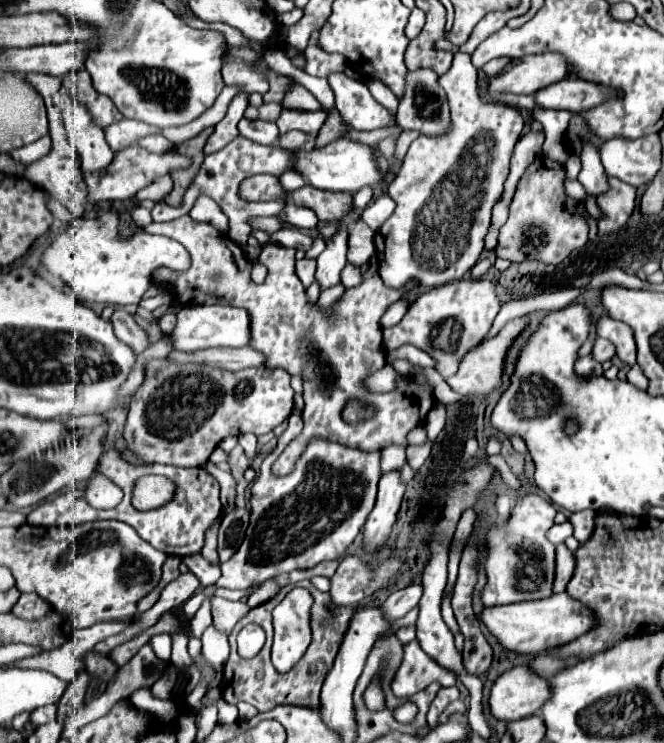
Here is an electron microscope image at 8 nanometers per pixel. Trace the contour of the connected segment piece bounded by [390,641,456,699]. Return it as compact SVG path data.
M410 641L404 645L404 657L396 671L396 677L390 683L390 689L396 697L408 699L414 693L422 691L431 683L440 683L442 687L456 685L454 671L440 667L422 651L418 641Z

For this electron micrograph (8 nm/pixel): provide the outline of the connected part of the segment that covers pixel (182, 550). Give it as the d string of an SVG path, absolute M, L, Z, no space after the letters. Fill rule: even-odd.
M150 465L150 469L154 469L154 473L146 473L146 475L164 475L176 485L176 493L174 493L174 499L170 503L158 509L144 511L144 513L134 509L130 503L130 509L126 509L126 513L122 513L122 517L118 517L118 509L122 509L122 505L126 505L126 497L122 499L122 503L118 507L108 509L108 511L94 509L86 501L84 503L78 501L74 505L74 523L66 523L66 525L78 525L78 523L100 521L100 519L116 519L116 521L122 521L122 523L128 523L130 527L134 527L136 533L144 541L148 541L152 547L160 549L166 555L186 557L186 555L200 553L204 547L206 531L222 515L218 481L200 467L184 469L184 467L174 467L174 465Z

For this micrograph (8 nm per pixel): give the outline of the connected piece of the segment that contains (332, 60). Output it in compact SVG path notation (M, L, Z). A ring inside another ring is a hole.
M318 33L310 35L308 47L306 47L306 73L314 77L326 77L330 71L344 71L346 59L338 53L326 53L318 47Z

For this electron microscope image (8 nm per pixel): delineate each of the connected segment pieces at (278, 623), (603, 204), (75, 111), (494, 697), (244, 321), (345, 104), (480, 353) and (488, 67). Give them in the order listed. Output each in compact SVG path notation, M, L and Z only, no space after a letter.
M294 587L276 607L274 607L274 643L272 643L271 660L280 673L286 673L302 659L306 653L306 647L310 645L312 633L310 633L310 607L312 607L312 595L302 589Z
M608 177L610 189L596 198L599 208L602 210L602 218L598 222L598 234L606 237L608 233L620 229L630 213L634 211L634 199L636 199L636 187L626 185L622 181L614 181Z
M66 97L64 105L64 123L70 135L70 141L76 145L82 161L82 171L98 171L106 167L114 153L104 139L104 131L90 125L88 113L80 105L74 105L70 97Z
M522 665L502 673L494 681L488 705L492 717L508 723L534 715L546 697L550 697L550 685L546 685L546 679L534 677L534 673Z
M228 305L184 307L178 313L176 327L164 335L172 339L172 345L178 351L196 351L206 347L244 347L250 341L250 315L246 315L246 309Z
M330 73L328 83L336 97L334 107L350 127L360 131L394 127L394 117L370 95L364 81L350 79L344 73Z
M526 315L508 321L508 323L498 331L496 337L486 339L484 343L480 343L476 349L472 349L472 351L462 359L458 373L448 379L448 385L450 385L456 393L462 393L462 395L468 395L468 393L484 393L484 395L486 395L486 393L498 389L500 383L502 383L500 377L502 377L502 373L504 373L506 353L508 353L508 349L512 347L512 343L516 341L516 337L528 327L528 323L530 323L530 319L528 319Z
M502 57L502 59L494 59L494 61L488 61L480 71L486 75L486 77L492 77L492 75L498 75L502 69L504 69L504 65L506 65L506 61L510 61L508 57Z

